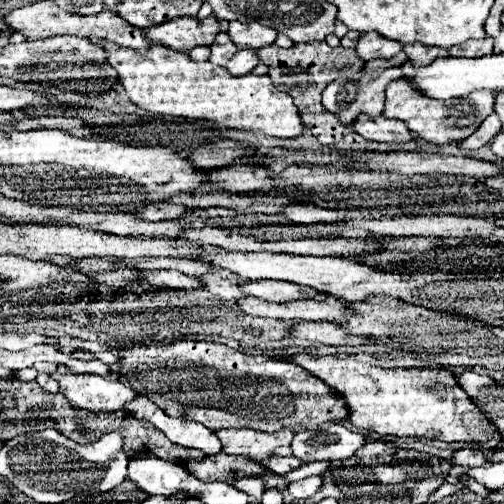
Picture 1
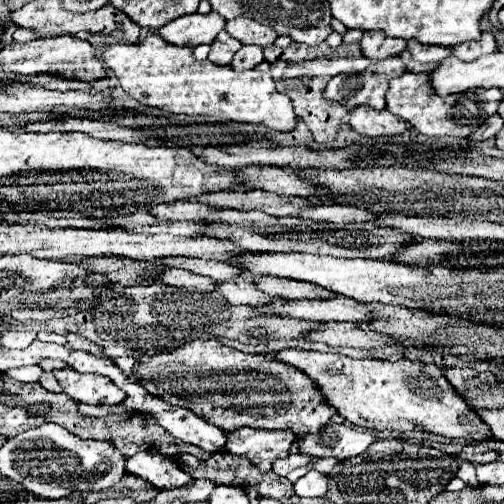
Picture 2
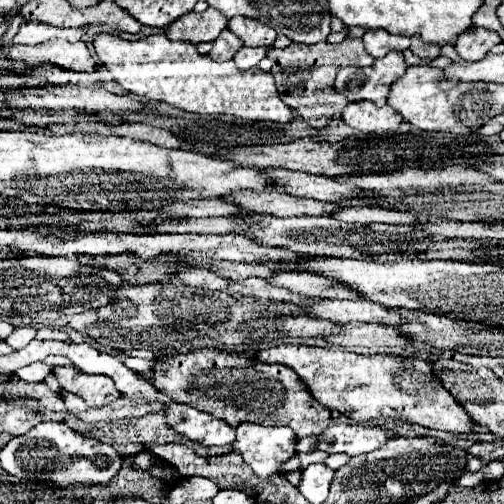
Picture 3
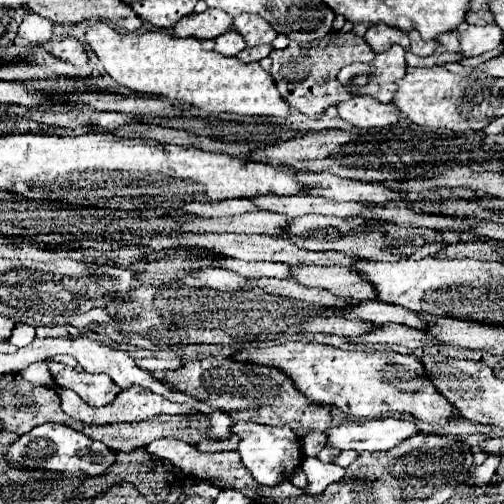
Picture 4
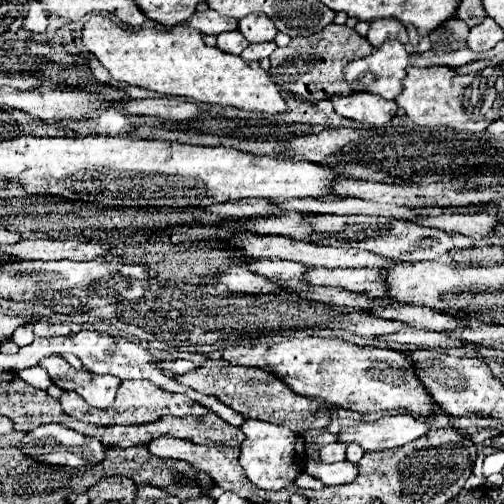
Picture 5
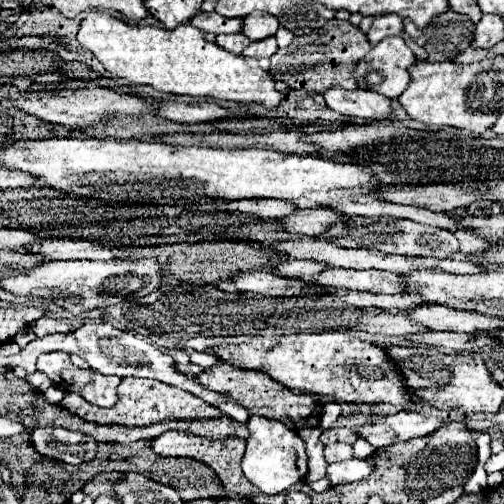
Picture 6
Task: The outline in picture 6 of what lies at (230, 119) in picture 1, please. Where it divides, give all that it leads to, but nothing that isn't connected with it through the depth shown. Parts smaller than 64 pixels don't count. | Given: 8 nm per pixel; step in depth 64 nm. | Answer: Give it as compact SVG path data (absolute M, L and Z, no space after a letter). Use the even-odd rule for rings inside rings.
M90 12L80 22L76 40L114 76L126 78L134 84L150 84L160 92L210 96L240 104L258 102L264 104L264 108L278 106L282 98L274 86L274 78L258 66L256 58L230 54L218 44L204 40L202 30L192 24L180 24L170 32L156 26L130 26L110 14Z

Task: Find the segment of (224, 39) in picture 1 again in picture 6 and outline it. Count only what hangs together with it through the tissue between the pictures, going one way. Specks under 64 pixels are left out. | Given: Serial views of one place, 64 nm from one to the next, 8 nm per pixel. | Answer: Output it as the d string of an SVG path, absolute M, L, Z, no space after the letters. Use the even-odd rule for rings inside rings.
M222 34L222 36L216 36L216 44L224 46L232 54L242 54L242 50L250 44L250 40L244 34L232 34L232 36Z

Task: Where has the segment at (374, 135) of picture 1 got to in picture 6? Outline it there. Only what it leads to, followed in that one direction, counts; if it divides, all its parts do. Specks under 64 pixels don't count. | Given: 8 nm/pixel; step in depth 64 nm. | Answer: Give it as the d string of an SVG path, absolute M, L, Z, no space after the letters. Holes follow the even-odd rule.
M328 88L322 94L326 106L338 114L358 116L364 120L380 120L390 114L390 100L372 90L344 90L344 88Z

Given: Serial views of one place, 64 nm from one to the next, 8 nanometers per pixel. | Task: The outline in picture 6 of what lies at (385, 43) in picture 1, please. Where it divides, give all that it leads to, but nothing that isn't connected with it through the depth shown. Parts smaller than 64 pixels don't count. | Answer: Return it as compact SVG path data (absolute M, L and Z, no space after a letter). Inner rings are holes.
M396 14L388 16L376 16L372 28L368 30L368 40L370 44L378 44L386 36L396 36L402 30L402 18Z

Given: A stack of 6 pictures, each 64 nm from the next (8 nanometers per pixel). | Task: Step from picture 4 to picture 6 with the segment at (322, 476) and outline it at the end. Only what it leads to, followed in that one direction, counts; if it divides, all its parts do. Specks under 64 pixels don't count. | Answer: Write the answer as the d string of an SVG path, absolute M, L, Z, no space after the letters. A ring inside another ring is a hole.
M350 458L342 462L334 462L326 468L326 478L336 484L348 484L354 480L368 478L372 472L372 462L368 458Z

